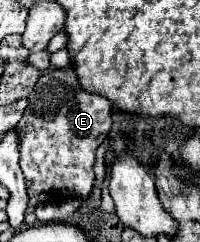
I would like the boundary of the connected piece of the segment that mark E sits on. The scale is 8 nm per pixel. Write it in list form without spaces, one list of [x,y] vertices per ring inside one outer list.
[[[71,65],[65,69],[51,69],[43,73],[35,83],[33,93],[29,95],[29,105],[17,129],[21,135],[19,163],[27,181],[29,205],[37,207],[43,203],[63,203],[67,199],[87,199],[95,181],[95,149],[103,143],[111,129],[111,101],[107,101],[107,97],[99,97],[97,93],[83,93],[75,81],[75,69],[71,69]]]

